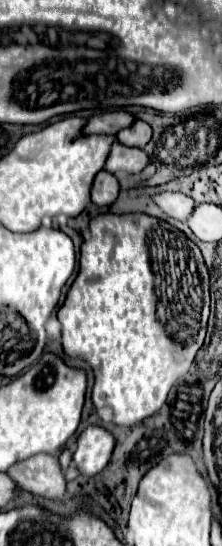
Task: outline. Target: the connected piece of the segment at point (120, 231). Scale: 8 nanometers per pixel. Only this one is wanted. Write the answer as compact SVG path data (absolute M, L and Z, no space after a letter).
M100 214L90 222L92 238L80 248L80 272L74 284L68 290L66 302L58 310L58 320L62 324L62 348L64 354L92 366L94 388L92 402L100 410L110 406L114 410L112 422L124 428L132 428L142 420L156 414L178 378L182 378L190 364L194 362L196 352L200 350L202 336L194 342L194 348L182 348L176 344L160 324L156 316L156 296L154 296L154 274L150 268L150 250L148 250L148 232L152 226L158 226L156 218L144 214Z

